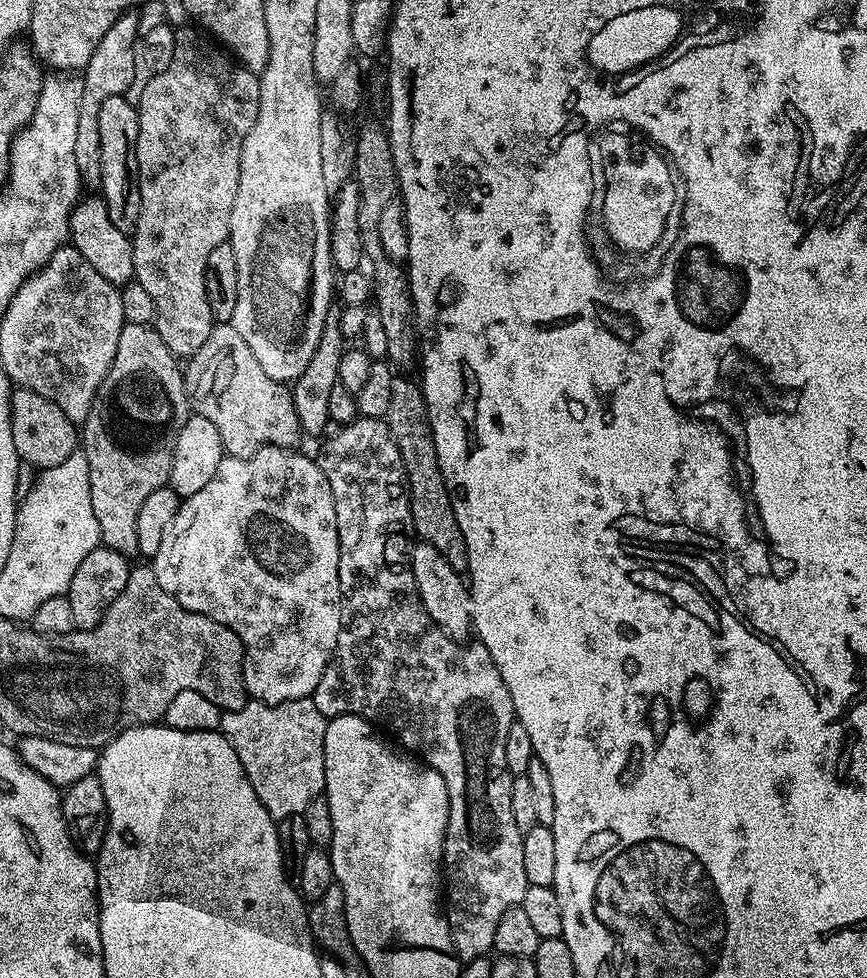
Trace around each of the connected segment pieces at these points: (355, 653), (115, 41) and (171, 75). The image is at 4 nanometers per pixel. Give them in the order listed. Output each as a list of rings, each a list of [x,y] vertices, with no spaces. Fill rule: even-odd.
[[[360,416],[343,425],[325,442],[318,463],[330,482],[338,522],[340,629],[336,650],[310,699],[326,717],[361,716],[373,725],[385,724],[409,753],[419,753],[429,768],[442,774],[450,798],[442,876],[446,881],[446,919],[452,945],[464,962],[488,956],[493,951],[494,930],[498,930],[502,914],[520,905],[529,886],[522,866],[524,834],[518,830],[510,810],[513,775],[506,766],[506,733],[516,719],[510,690],[506,690],[490,650],[479,642],[459,644],[448,636],[452,634],[433,622],[420,600],[406,551],[412,522],[408,479],[404,476],[402,454],[398,454],[387,423]]]
[[[132,10],[121,12],[106,34],[94,46],[90,62],[82,69],[82,106],[78,110],[78,131],[74,141],[74,162],[78,162],[81,181],[85,185],[99,185],[102,174],[102,142],[98,135],[98,110],[102,102],[111,96],[123,96],[136,80],[138,72],[138,41],[142,35],[142,23]]]
[[[180,26],[176,28],[174,38],[174,59],[166,70],[149,75],[144,89],[140,92],[140,100],[136,104],[138,114],[138,142],[136,143],[136,181],[140,191],[140,213],[136,223],[136,231],[131,233],[132,253],[134,254],[134,280],[135,283],[150,294],[154,301],[154,314],[156,319],[154,327],[157,334],[166,342],[166,346],[177,358],[190,358],[198,350],[202,350],[202,342],[210,338],[214,321],[210,314],[210,302],[206,298],[206,258],[210,258],[210,250],[214,246],[222,246],[228,238],[230,230],[230,210],[234,210],[234,197],[238,195],[238,182],[240,181],[240,159],[242,146],[246,134],[250,134],[250,126],[258,118],[258,102],[260,101],[260,77],[243,64],[237,62],[227,51],[221,50],[207,35],[201,34],[195,27]]]

